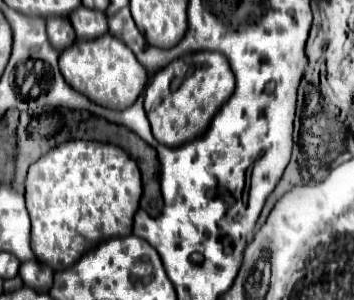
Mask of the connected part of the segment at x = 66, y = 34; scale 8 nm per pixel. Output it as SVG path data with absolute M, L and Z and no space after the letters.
M47 17L47 35L57 51L63 51L75 41L75 31L67 17Z

